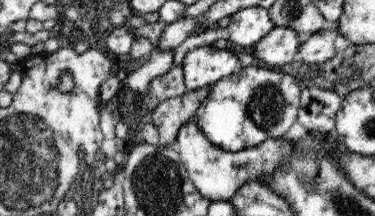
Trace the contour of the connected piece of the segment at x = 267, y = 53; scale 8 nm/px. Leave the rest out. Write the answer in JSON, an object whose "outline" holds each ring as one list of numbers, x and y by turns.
{"outline":[[287,26,275,27,254,44,251,51,259,60,279,66,298,60,302,41,305,41,305,35,301,32]]}

